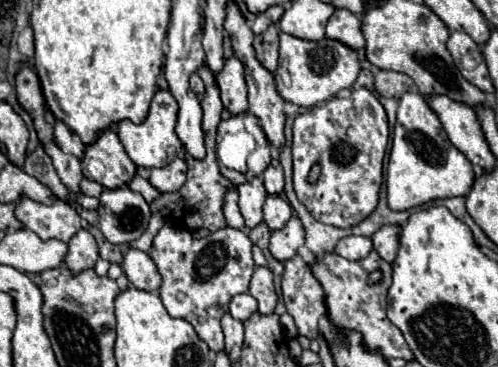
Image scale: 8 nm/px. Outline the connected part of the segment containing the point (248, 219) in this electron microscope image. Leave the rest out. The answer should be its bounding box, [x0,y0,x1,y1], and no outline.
[237,178,267,228]

